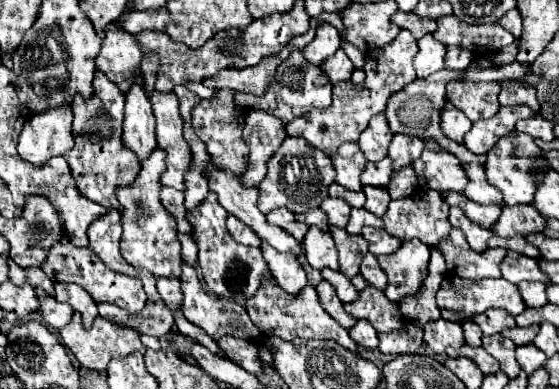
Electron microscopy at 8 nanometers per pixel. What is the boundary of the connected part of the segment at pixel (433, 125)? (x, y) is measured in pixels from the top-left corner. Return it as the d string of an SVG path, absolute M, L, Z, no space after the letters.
M441 70L435 72L429 78L423 80L413 80L411 84L407 84L403 90L395 92L389 100L387 100L387 108L385 108L385 116L389 122L389 128L393 134L407 134L407 136L417 136L421 140L425 140L425 136L437 136L437 140L441 140L441 144L445 144L445 150L455 154L461 162L481 162L484 164L487 160L486 155L477 155L469 152L463 144L457 144L453 140L449 140L439 126L439 112L425 112L425 100L429 100L429 104L441 104L445 102L445 98L441 100L441 96L445 96L445 84L451 80L459 80L463 76L463 72L449 72L449 70Z

